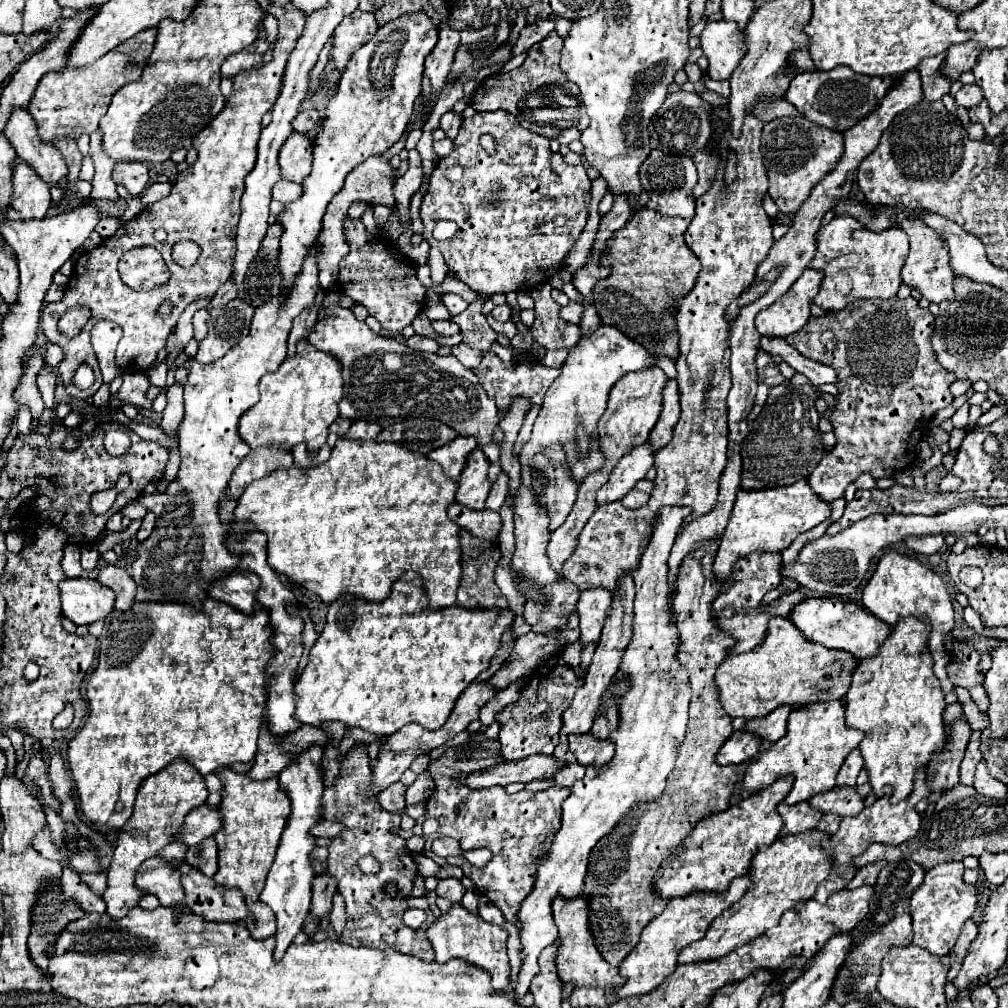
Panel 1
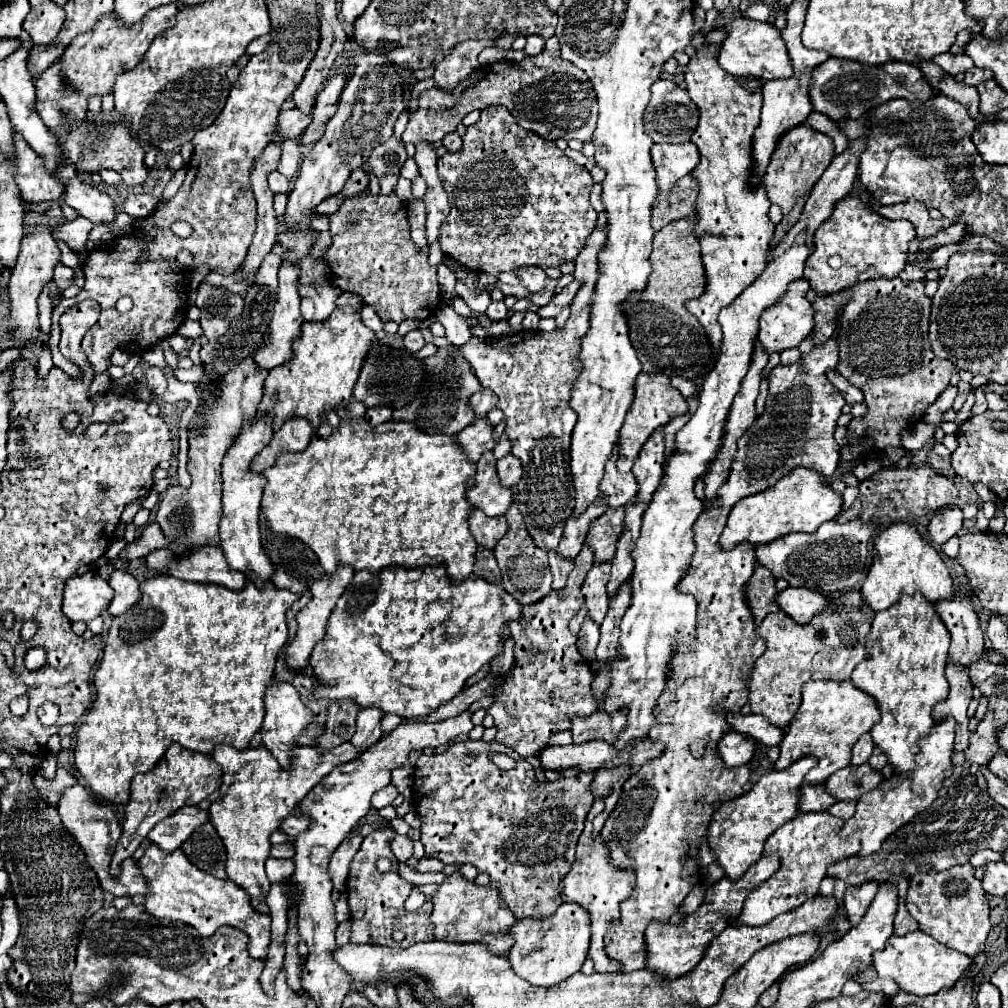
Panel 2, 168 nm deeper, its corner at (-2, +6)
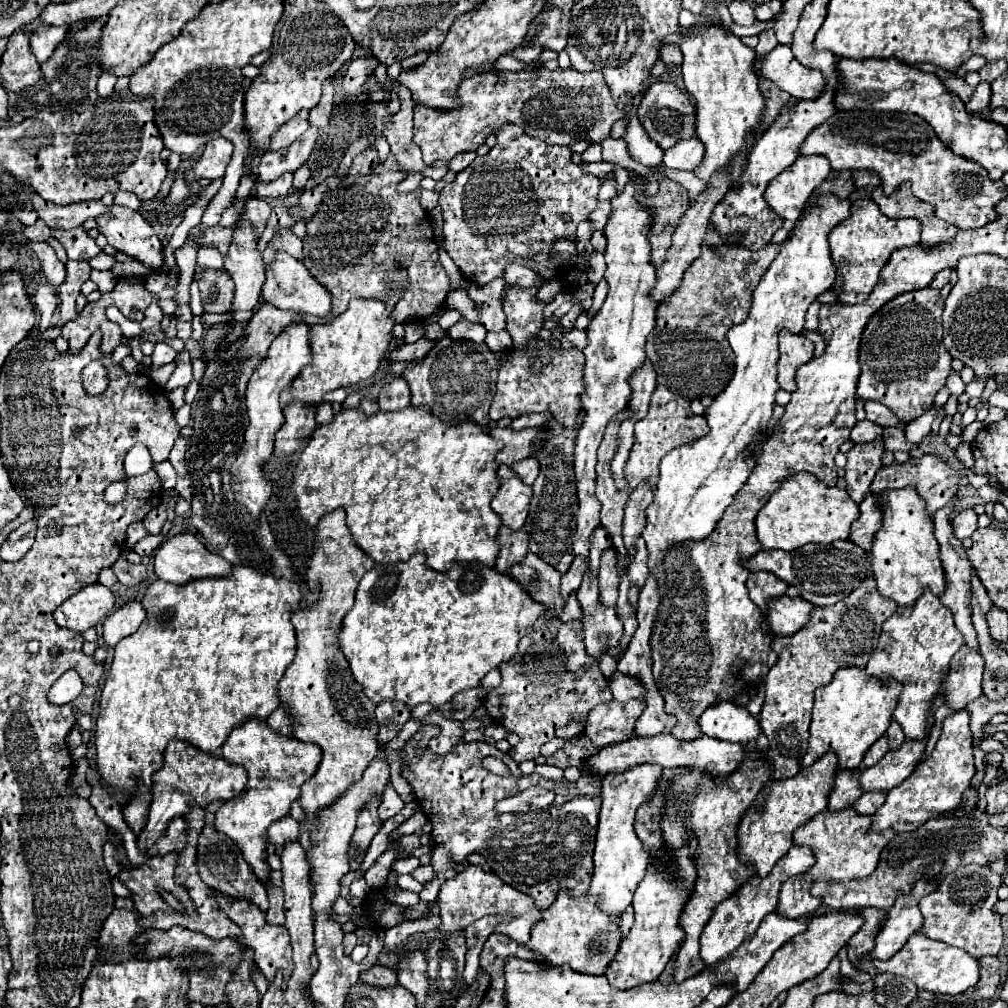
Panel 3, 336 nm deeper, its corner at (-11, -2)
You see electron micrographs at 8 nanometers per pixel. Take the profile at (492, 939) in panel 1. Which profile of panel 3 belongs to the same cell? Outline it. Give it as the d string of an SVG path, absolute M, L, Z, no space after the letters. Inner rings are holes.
M469 865L463 871L459 871L453 879L445 881L439 889L439 915L441 915L441 931L443 933L455 933L455 931L465 931L467 925L471 925L473 921L493 915L501 921L493 931L495 933L503 933L507 937L511 937L513 941L525 945L529 941L529 931L535 925L535 921L539 921L539 911L535 909L531 897L527 897L525 893L519 893L517 889L513 889L511 885L505 885L497 875L483 871L481 867Z

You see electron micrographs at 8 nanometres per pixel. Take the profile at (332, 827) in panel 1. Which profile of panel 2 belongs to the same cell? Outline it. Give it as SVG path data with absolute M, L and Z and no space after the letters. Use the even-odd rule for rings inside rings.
M294 813L294 815L290 815L290 817L286 817L286 819L282 821L280 831L284 831L284 833L286 833L286 835L290 835L290 837L296 837L298 833L306 831L308 827L310 827L310 819Z

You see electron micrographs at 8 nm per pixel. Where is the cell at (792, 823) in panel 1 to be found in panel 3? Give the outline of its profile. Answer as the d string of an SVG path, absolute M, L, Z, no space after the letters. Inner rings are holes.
M859 769L857 771L839 771L835 775L833 789L829 793L829 805L827 811L839 811L851 807L863 791L859 789Z

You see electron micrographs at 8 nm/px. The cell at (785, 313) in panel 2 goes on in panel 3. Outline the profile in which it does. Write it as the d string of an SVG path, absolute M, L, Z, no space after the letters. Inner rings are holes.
M779 333L779 361L777 361L777 381L781 389L795 391L795 371L799 365L811 361L815 345L803 333Z

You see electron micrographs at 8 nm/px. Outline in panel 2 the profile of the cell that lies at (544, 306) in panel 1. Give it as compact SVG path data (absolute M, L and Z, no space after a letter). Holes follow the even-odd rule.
M520 267L516 271L516 277L522 281L522 285L530 293L538 293L546 285L546 279L548 279L544 269L538 269L538 267Z

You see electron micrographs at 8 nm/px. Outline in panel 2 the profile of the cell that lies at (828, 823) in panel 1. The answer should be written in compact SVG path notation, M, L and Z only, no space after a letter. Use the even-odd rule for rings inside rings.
M838 801L838 803L832 805L828 811L830 811L832 815L836 815L836 817L850 819L850 817L854 815L854 811L856 811L856 801Z

